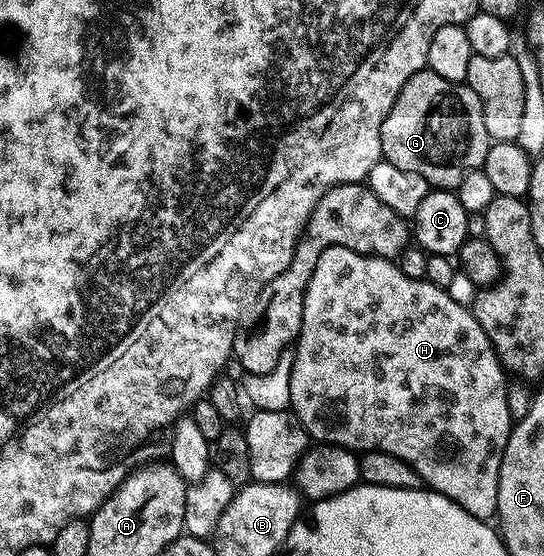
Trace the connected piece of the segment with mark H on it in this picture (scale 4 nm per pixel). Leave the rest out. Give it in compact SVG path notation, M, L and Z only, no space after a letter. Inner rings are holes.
M333 246L326 248L321 258L317 258L317 266L313 266L313 274L309 278L309 286L305 294L305 314L301 322L299 339L295 341L293 347L295 357L289 378L290 411L294 412L295 417L303 423L303 429L312 441L350 448L356 454L365 452L393 454L409 462L430 491L440 492L445 498L457 502L457 506L473 514L473 518L490 521L495 516L501 458L505 454L505 446L509 442L509 434L513 427L511 404L507 401L509 376L499 361L495 348L489 342L485 330L481 330L481 322L477 322L475 313L470 307L455 302L447 293L447 289L433 286L426 278L422 280L405 278L405 274L401 274L399 265L394 259L385 256L366 256L345 246Z

